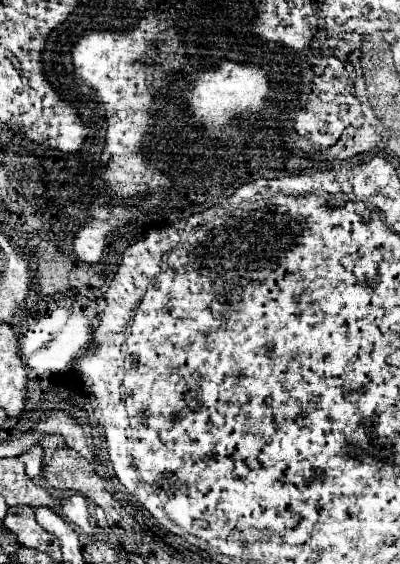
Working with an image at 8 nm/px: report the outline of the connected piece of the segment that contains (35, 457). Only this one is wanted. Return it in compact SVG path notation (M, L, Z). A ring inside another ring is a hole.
M34 444L28 452L20 454L20 460L24 462L26 474L28 474L32 480L42 474L42 448L40 448L40 444Z

